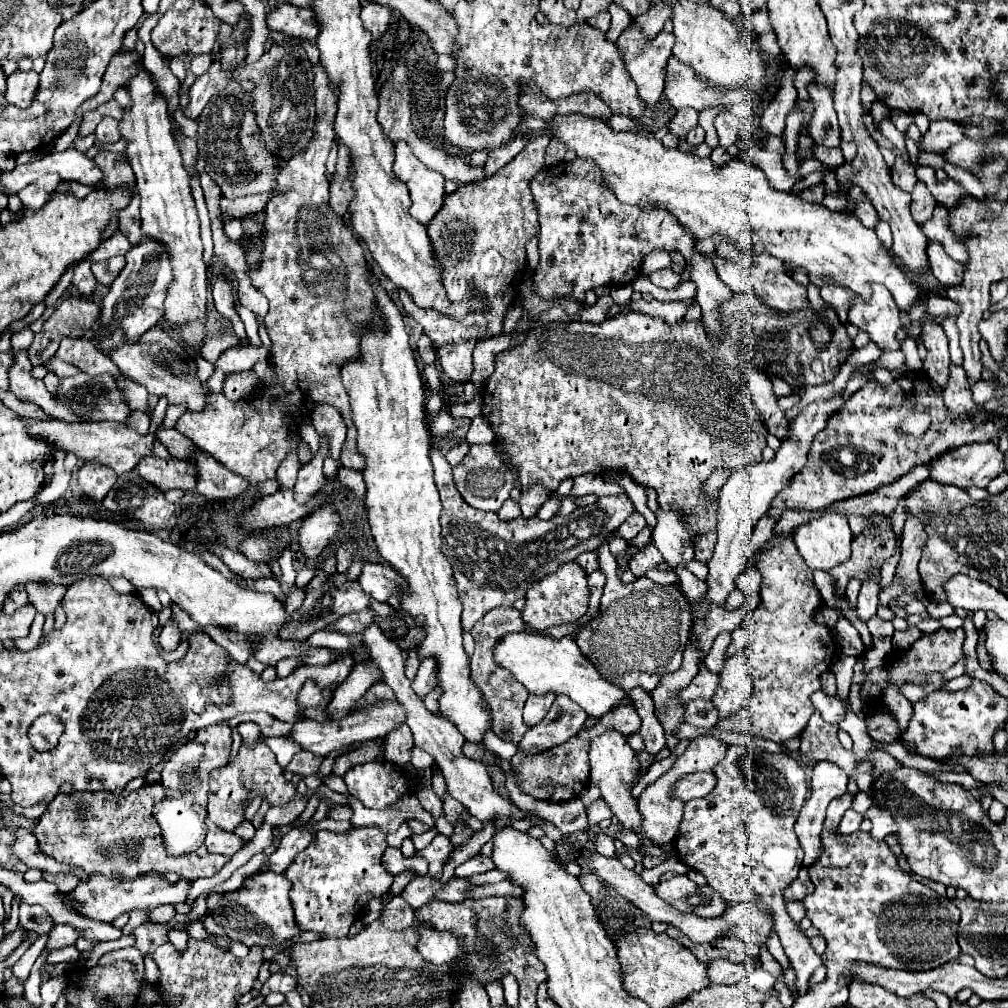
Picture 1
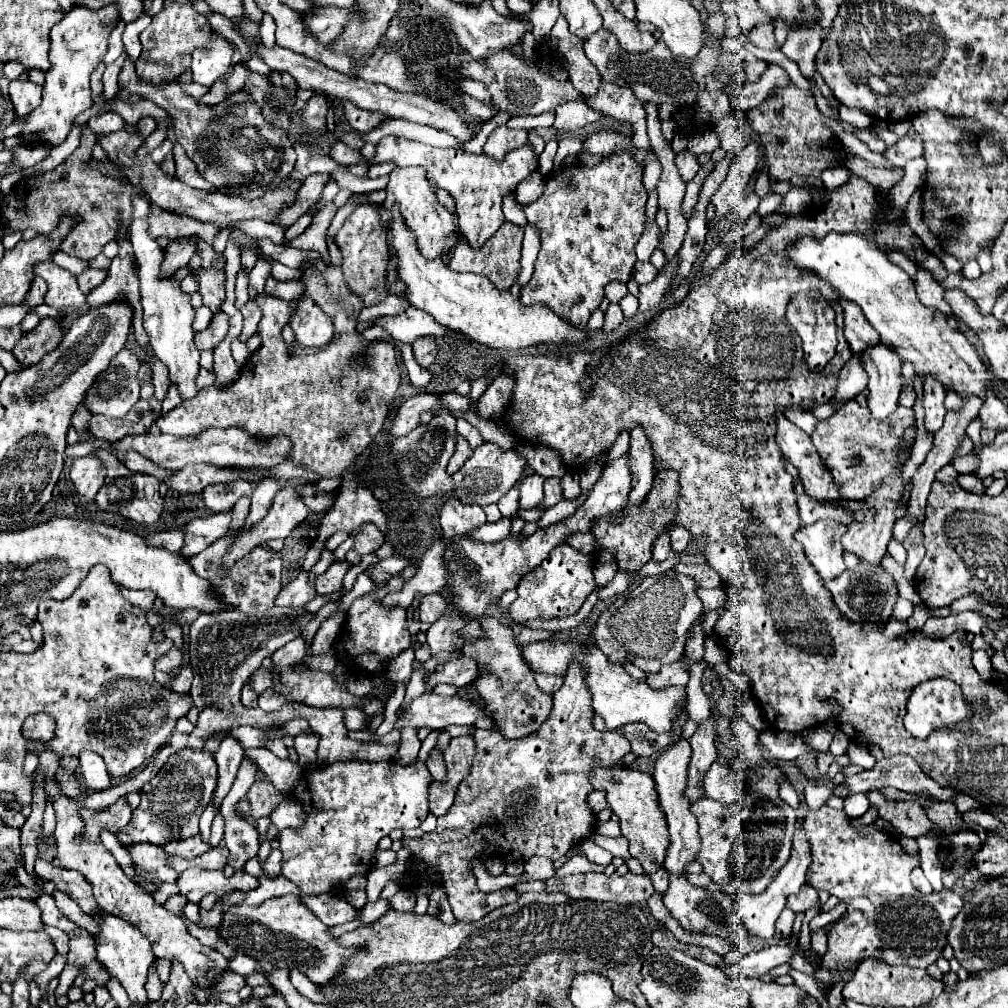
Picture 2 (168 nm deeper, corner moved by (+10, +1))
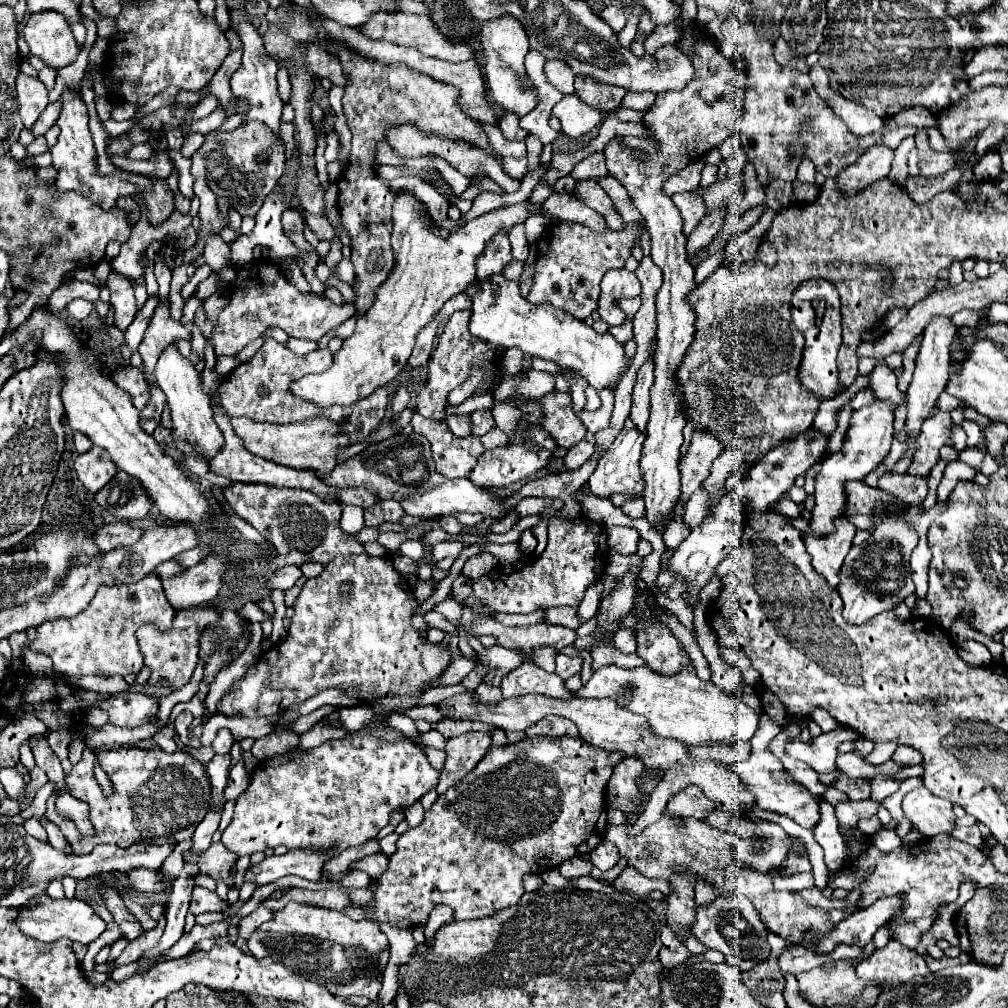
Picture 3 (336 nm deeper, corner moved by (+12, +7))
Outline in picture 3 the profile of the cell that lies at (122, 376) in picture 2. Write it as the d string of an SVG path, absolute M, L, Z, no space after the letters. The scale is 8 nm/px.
M118 366L112 372L112 378L116 380L118 386L122 386L130 396L132 396L132 404L142 410L150 398L150 386L144 380L142 372L134 366Z

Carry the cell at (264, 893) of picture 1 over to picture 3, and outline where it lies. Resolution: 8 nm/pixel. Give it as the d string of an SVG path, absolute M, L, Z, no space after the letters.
M290 902L282 912L276 912L272 918L272 926L260 926L254 932L254 950L250 950L256 958L274 958L280 964L286 964L294 968L294 972L306 976L308 980L314 980L316 984L326 986L334 996L364 996L370 1002L378 1000L378 994L382 990L382 978L380 978L380 966L378 966L378 954L382 950L388 950L388 938L380 928L368 920L352 920L336 910L324 910L308 904Z

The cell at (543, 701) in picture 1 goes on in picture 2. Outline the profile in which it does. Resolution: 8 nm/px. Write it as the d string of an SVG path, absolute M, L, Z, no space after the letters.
M538 674L536 684L542 692L556 692L562 686L562 678L558 676L548 676L548 674Z

